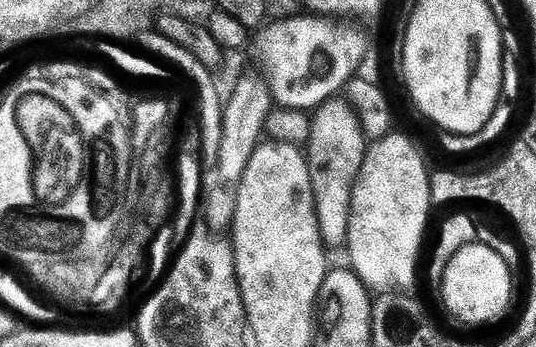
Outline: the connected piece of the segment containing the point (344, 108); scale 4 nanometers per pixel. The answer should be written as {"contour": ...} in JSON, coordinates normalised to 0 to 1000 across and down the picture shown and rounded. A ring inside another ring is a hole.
{"contour":[[[644,280],[614,282],[604,303],[584,320],[578,406],[571,412],[567,441],[578,478],[597,680],[610,712],[647,706],[657,553],[683,458],[685,429],[687,401],[675,375],[675,349],[660,305]]]}

